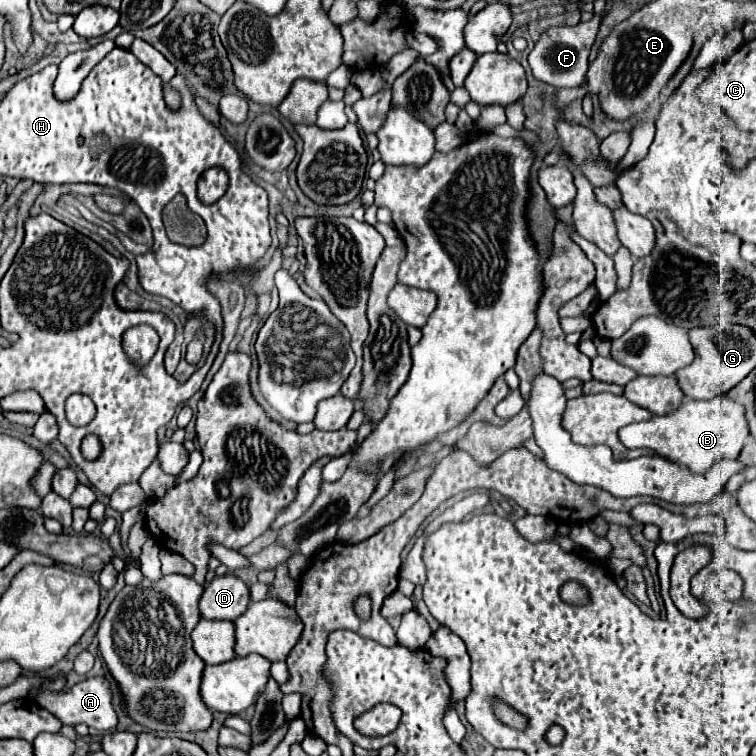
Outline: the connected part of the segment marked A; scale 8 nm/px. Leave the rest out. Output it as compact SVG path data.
M88 677L62 693L44 691L38 697L38 705L48 709L52 715L56 715L64 725L86 723L88 727L96 727L96 729L114 729L118 725L116 709L112 705L112 691L106 677Z

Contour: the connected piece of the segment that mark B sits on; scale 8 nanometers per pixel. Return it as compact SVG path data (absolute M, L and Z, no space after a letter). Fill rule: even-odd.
M718 395L708 401L686 401L674 413L664 417L630 423L618 431L618 437L630 449L648 447L656 455L672 463L680 463L692 473L702 473L720 459L738 459L748 439L748 423L740 403L728 399L726 395Z

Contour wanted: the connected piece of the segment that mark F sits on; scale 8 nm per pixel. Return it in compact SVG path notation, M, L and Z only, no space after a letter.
M602 11L600 15L594 15L586 23L578 23L576 27L550 27L528 55L528 63L534 77L554 87L580 87L586 79L588 55L604 17L606 17L606 11Z

